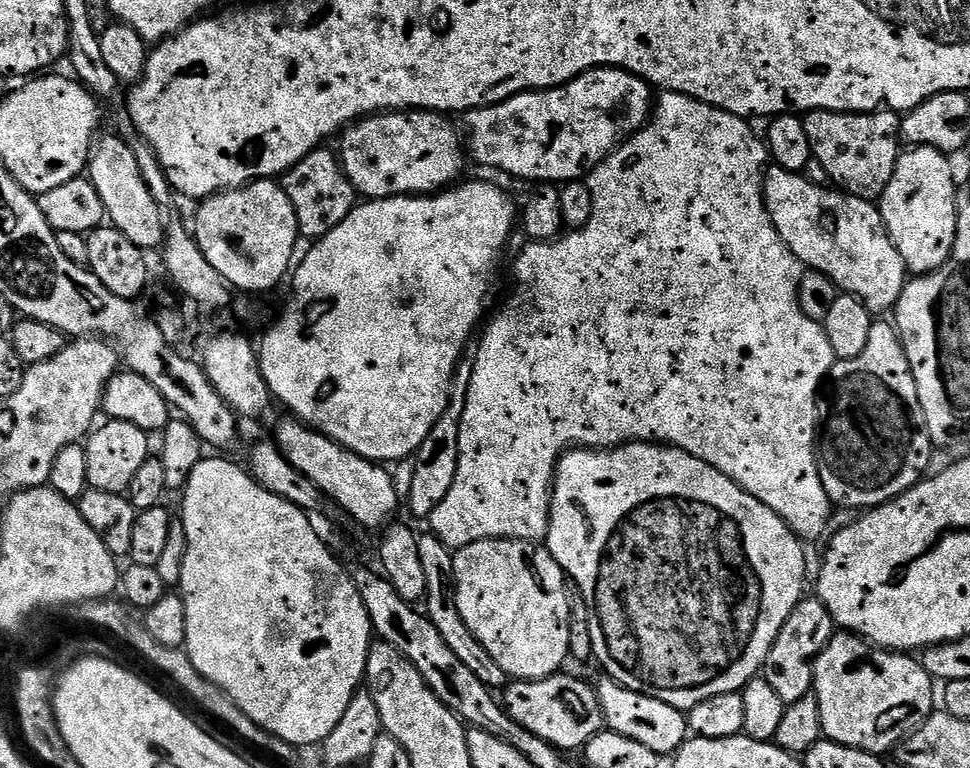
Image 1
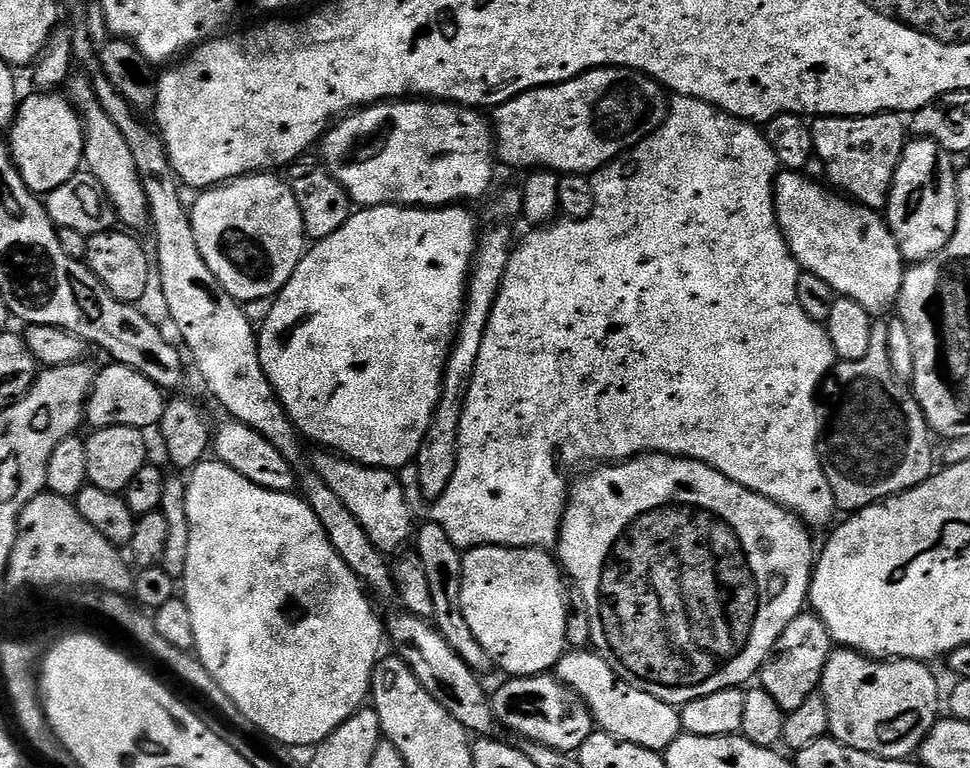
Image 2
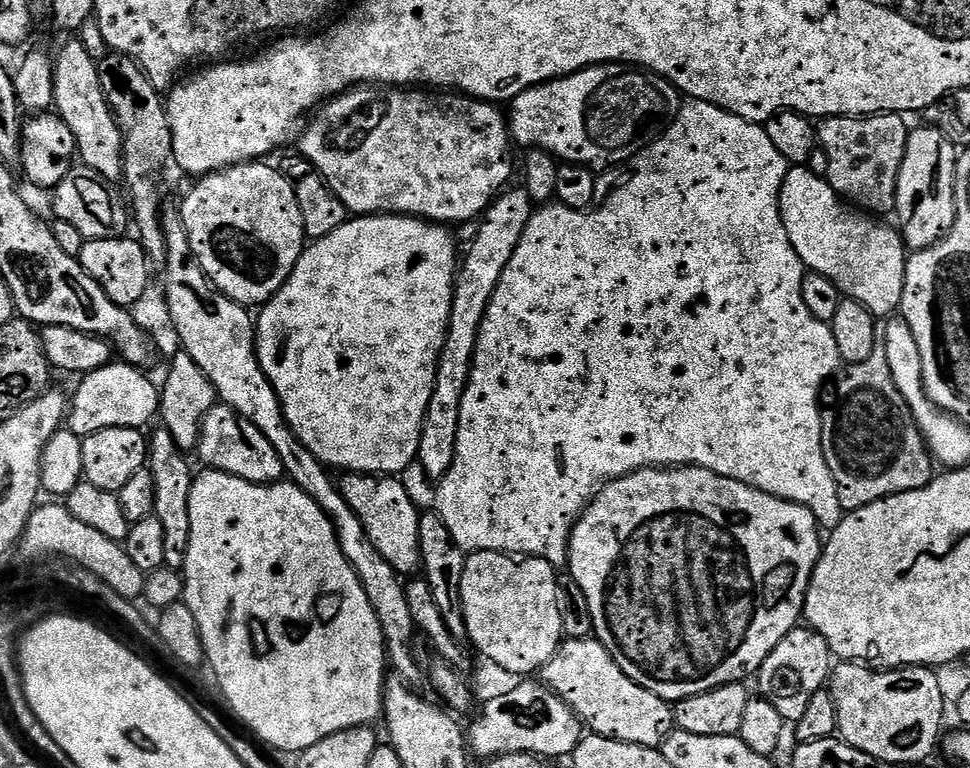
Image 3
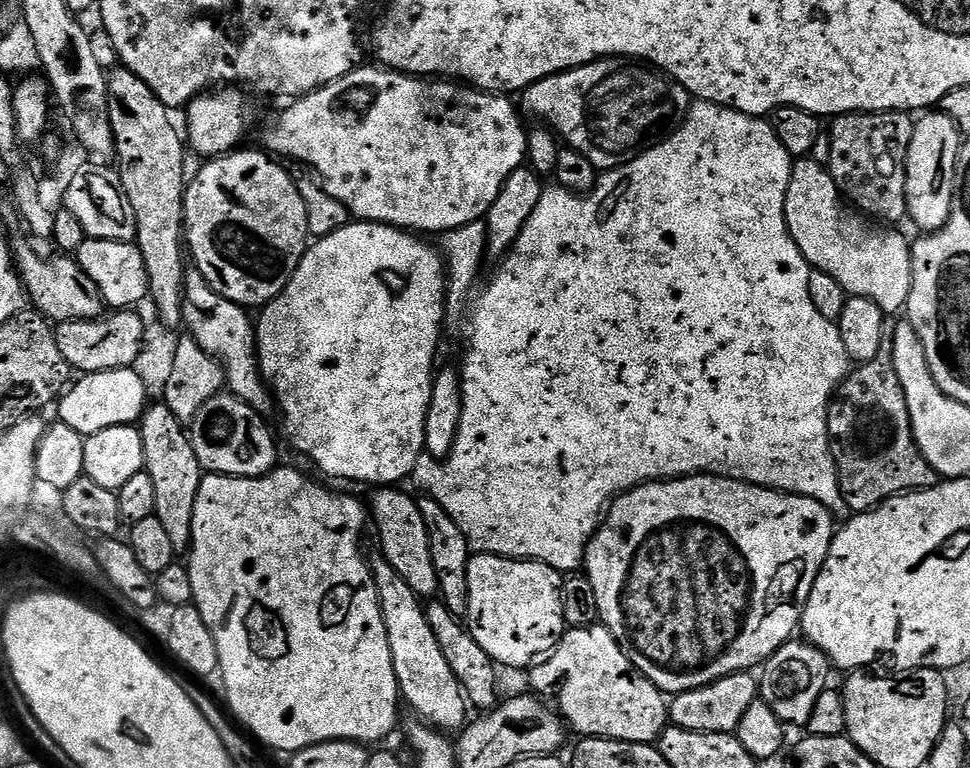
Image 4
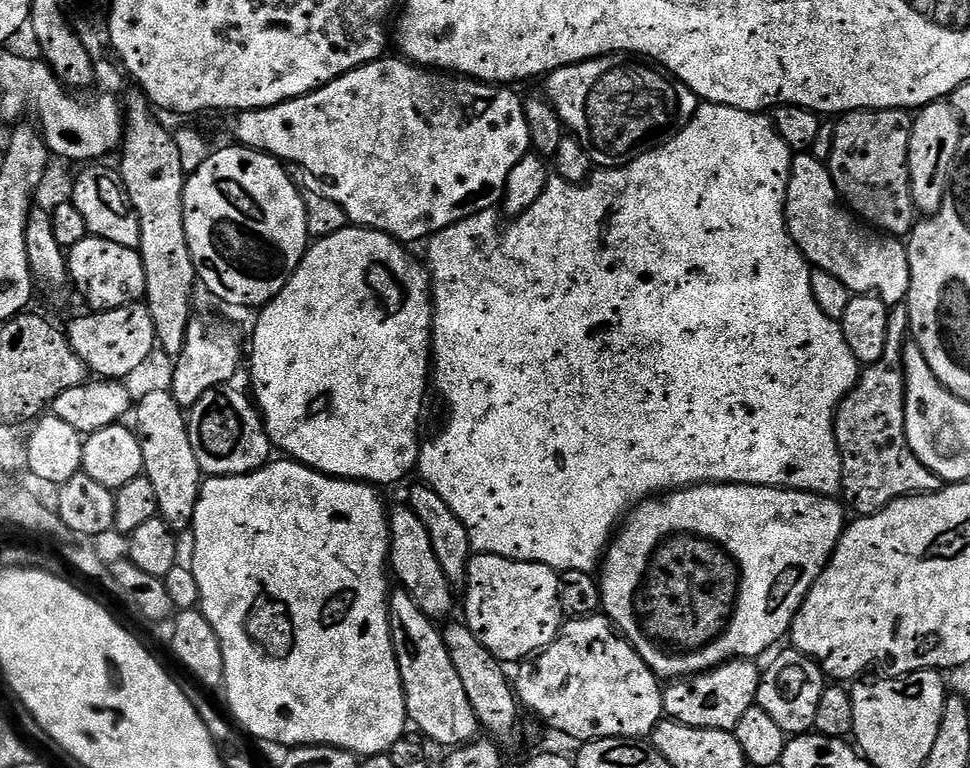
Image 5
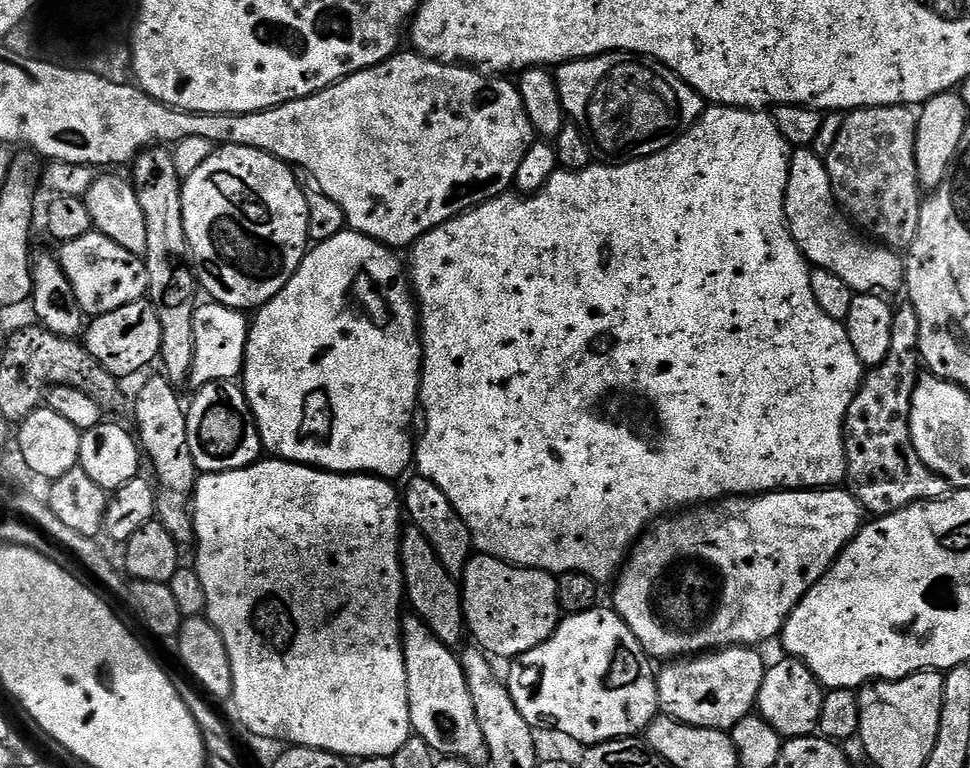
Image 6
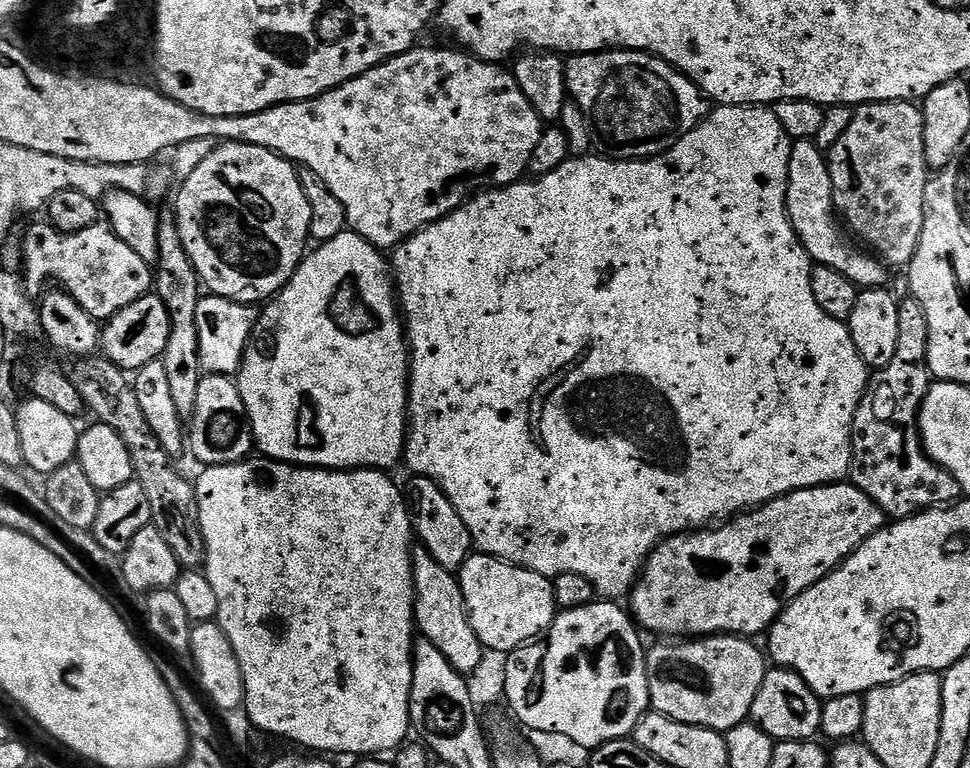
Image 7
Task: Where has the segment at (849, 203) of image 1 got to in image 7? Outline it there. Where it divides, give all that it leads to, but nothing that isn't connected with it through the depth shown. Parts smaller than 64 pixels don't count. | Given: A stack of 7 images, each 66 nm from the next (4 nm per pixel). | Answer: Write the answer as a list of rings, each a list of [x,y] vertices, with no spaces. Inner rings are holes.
[[[798,140],[792,145],[788,163],[786,206],[788,220],[794,226],[802,246],[808,251],[808,257],[816,264],[830,266],[830,270],[846,274],[846,278],[850,278],[850,282],[854,282],[860,290],[879,288],[889,283],[887,281],[889,269],[875,255],[869,254],[863,247],[853,243],[849,233],[842,227],[836,210],[832,207],[828,158],[815,140]]]

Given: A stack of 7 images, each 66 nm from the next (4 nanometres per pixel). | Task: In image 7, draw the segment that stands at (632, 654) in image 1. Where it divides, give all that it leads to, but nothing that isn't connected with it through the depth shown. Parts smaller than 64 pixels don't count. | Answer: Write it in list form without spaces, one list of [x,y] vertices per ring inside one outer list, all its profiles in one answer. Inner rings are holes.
[[[850,482],[824,484],[821,488],[803,488],[790,493],[788,496],[778,496],[769,504],[762,504],[759,508],[749,510],[735,517],[731,522],[721,523],[711,530],[681,532],[678,536],[670,536],[667,540],[661,540],[653,552],[648,555],[648,562],[642,569],[642,575],[637,579],[630,593],[630,601],[632,600],[631,615],[634,617],[635,623],[645,633],[647,633],[646,631],[653,632],[656,638],[703,638],[721,634],[756,638],[759,632],[760,635],[767,633],[768,629],[772,627],[772,623],[780,617],[780,613],[792,601],[798,599],[807,588],[818,583],[823,576],[828,576],[847,556],[854,554],[858,550],[858,546],[862,546],[862,542],[866,542],[866,538],[870,538],[878,529],[885,527],[885,524],[884,511],[869,496],[862,494],[862,490],[858,490]]]

